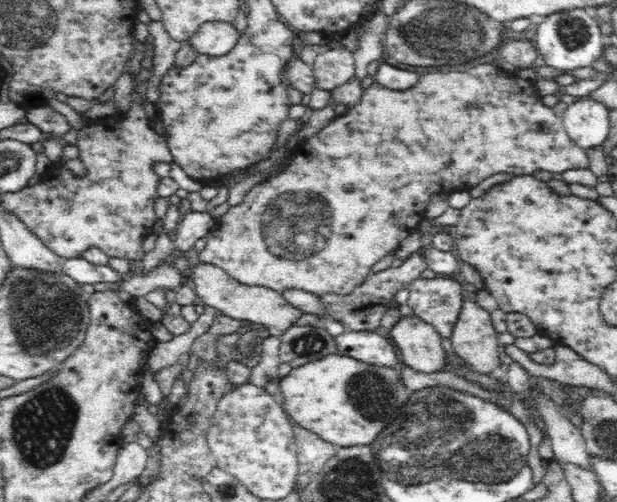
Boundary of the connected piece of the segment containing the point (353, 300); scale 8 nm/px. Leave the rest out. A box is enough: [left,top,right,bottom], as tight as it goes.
[317,233,432,331]

